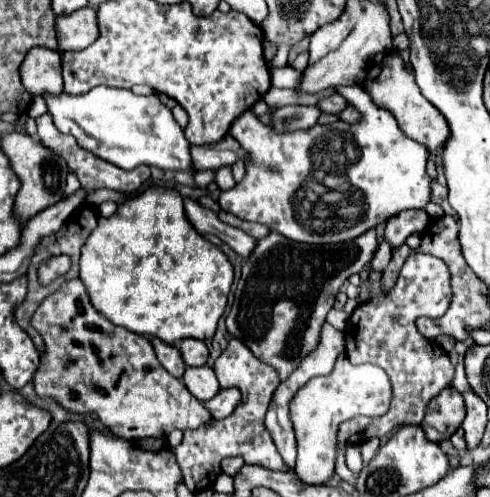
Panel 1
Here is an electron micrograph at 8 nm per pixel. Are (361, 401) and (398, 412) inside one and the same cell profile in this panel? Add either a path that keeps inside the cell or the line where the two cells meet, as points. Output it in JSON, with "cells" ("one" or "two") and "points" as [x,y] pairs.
{"cells":"two","points":[[346,352],[347,359],[353,365],[373,364],[381,367],[389,376],[389,381],[391,381],[392,399],[389,410],[375,418],[358,417]]}

